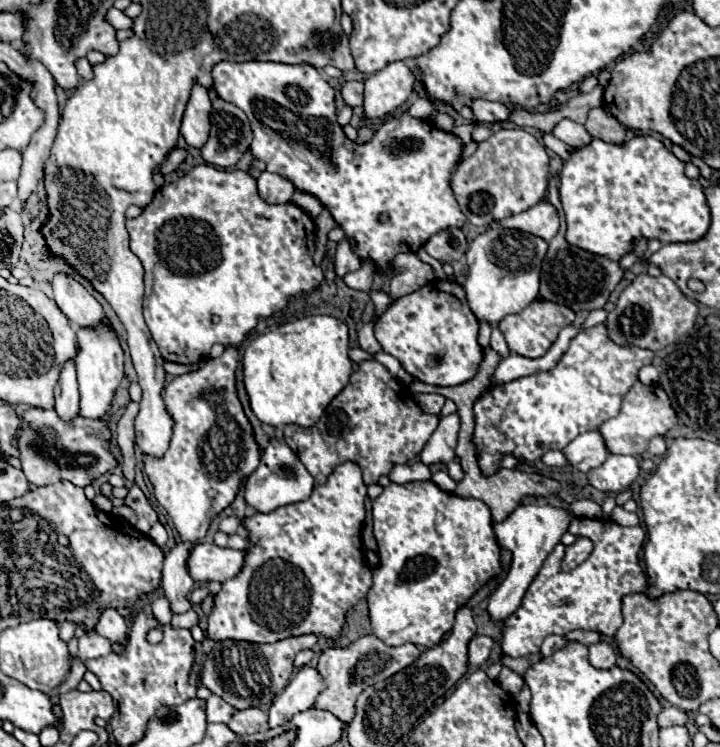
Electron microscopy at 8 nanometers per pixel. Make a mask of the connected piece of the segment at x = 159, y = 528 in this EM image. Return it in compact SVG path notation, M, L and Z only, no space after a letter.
M156 522L156 524L150 528L150 532L148 532L148 538L150 538L154 544L158 544L158 546L164 546L164 544L166 544L166 540L168 540L168 534L166 534L164 526L162 526L160 522Z

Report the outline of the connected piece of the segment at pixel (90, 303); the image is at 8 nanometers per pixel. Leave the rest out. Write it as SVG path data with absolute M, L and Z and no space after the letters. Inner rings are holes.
M58 274L52 280L54 302L68 316L68 320L80 328L98 328L102 324L110 324L102 306L94 296L86 292L86 288L66 274Z

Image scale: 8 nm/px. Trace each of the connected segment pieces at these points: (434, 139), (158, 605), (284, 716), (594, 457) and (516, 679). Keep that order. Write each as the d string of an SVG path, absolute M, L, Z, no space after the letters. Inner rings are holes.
M218 62L214 68L212 68L212 78L214 78L214 88L218 92L218 96L226 102L232 102L236 104L240 110L244 110L244 114L248 116L250 120L250 128L254 132L254 140L252 140L252 146L250 146L250 152L258 158L258 160L266 160L266 170L268 172L274 172L274 174L280 174L280 176L286 176L294 182L294 186L298 190L304 190L304 192L310 192L314 194L328 210L330 214L334 216L334 220L340 224L340 228L346 232L346 238L338 244L338 250L336 250L336 274L338 276L344 276L346 272L350 270L356 270L358 264L360 264L360 258L370 258L374 260L378 272L384 272L384 268L388 266L388 262L392 260L394 254L398 252L416 252L420 246L424 246L426 240L430 240L436 232L440 230L446 230L446 228L462 228L462 224L466 222L466 216L460 212L460 206L450 190L450 174L458 162L458 156L460 156L460 150L462 150L462 142L458 136L454 134L448 134L448 132L442 132L438 130L434 124L428 124L426 120L418 120L418 118L412 118L408 112L402 112L400 116L396 118L388 118L374 134L374 138L368 142L368 144L354 144L350 140L346 140L344 136L344 130L338 126L336 122L336 102L334 102L334 90L320 78L318 70L312 68L310 64L298 64L298 66L290 66L290 64L276 64L276 62ZM348 238L354 238L356 240L356 248L352 248L348 244Z
M156 598L156 600L152 602L152 614L158 618L158 622L170 624L170 620L172 620L170 600L168 600L168 598Z
M302 666L270 706L270 726L288 722L296 712L308 710L316 704L318 694L326 688L324 678L312 666Z
M584 432L576 436L576 440L572 440L562 452L566 454L568 464L580 472L598 468L610 454L600 432Z
M502 666L502 672L500 672L500 676L498 676L498 684L500 684L500 688L504 690L504 692L508 692L508 694L512 694L512 696L518 696L518 692L520 692L520 688L522 688L522 676L520 674L516 674L516 672L512 672L508 666Z

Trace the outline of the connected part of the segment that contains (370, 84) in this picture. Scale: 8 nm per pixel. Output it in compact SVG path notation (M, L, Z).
M392 62L364 82L364 116L386 118L412 94L414 76L404 62Z

